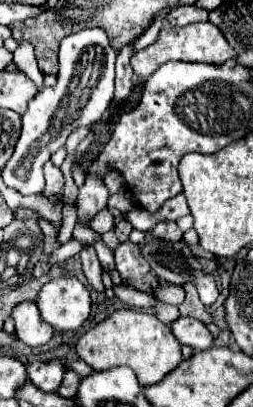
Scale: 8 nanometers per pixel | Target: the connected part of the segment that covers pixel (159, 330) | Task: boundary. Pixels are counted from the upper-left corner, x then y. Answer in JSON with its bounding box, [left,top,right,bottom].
[77,310,183,386]

